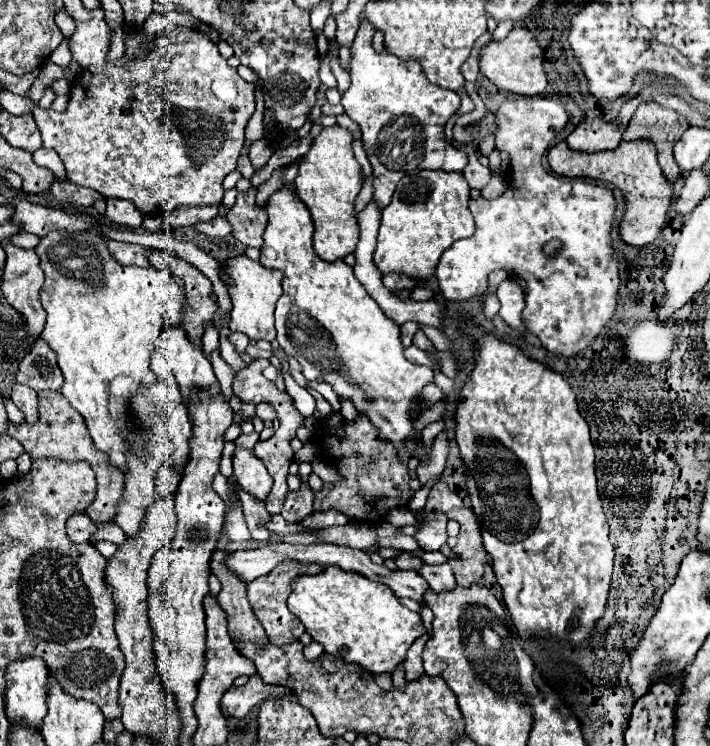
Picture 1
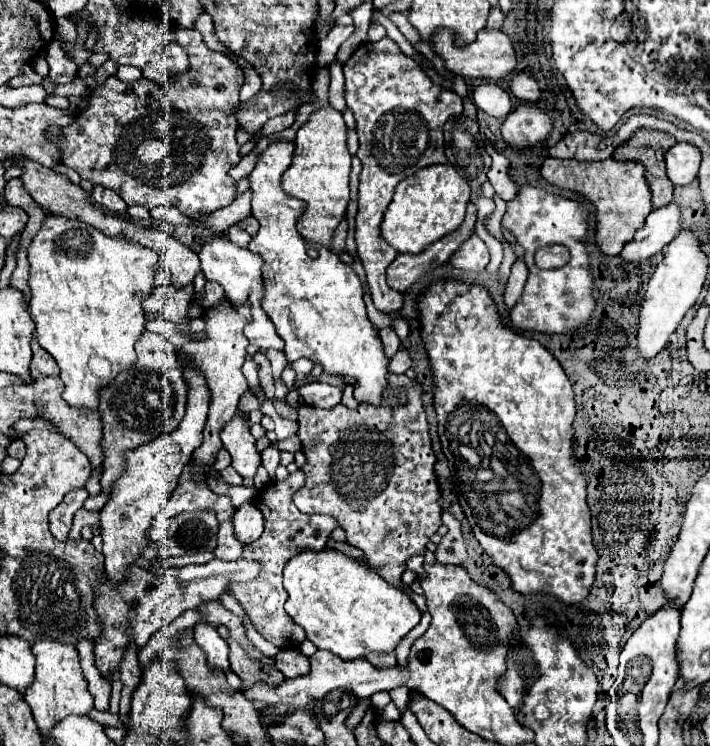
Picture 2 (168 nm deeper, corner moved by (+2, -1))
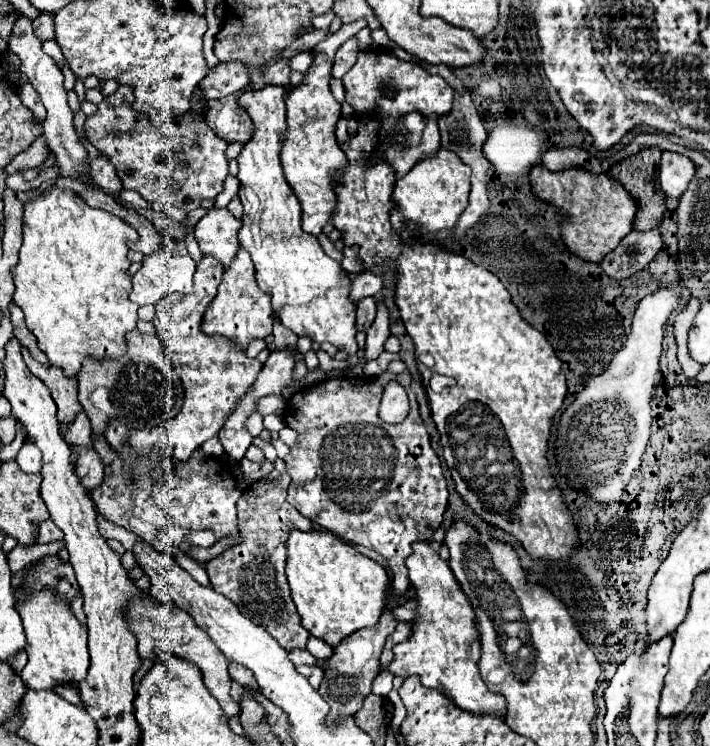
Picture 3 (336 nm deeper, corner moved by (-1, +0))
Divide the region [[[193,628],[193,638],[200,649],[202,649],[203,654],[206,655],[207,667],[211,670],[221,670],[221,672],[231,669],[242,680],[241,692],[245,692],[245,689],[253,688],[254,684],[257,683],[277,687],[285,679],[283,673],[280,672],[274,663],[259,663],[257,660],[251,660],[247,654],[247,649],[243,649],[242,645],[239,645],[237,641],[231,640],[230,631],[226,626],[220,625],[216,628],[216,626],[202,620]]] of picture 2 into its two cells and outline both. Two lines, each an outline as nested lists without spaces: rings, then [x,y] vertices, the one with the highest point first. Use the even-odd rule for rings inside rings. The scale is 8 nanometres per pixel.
[[[202,620],[194,628],[194,640],[206,655],[207,667],[225,672],[229,669],[229,648],[216,626]]]
[[[226,626],[217,627],[218,634],[222,636],[229,648],[229,669],[231,669],[241,680],[241,692],[245,689],[253,688],[254,684],[263,683],[268,685],[277,685],[285,679],[280,670],[273,664],[259,663],[257,660],[251,660],[247,654],[247,649],[235,640],[231,640],[230,631]]]

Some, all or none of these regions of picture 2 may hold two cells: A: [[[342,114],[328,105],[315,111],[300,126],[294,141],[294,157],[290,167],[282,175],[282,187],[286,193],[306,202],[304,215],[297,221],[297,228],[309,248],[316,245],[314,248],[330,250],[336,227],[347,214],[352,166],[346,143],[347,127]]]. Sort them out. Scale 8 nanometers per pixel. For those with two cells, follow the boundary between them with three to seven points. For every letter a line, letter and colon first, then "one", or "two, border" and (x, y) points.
A: one

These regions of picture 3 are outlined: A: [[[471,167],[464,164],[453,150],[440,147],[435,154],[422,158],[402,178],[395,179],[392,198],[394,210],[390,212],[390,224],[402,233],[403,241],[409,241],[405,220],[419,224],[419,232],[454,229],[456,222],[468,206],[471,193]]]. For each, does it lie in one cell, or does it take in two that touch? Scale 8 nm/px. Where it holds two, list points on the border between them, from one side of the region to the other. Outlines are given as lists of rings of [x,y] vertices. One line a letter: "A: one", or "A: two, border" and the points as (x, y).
A: one

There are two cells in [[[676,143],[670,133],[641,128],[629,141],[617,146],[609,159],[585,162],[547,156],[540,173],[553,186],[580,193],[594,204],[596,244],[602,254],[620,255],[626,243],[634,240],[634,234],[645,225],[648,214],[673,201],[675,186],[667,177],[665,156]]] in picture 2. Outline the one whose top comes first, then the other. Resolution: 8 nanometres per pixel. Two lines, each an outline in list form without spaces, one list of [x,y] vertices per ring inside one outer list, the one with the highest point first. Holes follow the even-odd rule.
[[[641,128],[635,131],[629,141],[617,146],[613,153],[613,157],[619,160],[639,161],[646,169],[646,180],[654,208],[662,208],[673,201],[675,186],[667,177],[665,156],[676,143],[676,138],[670,133]]]
[[[547,156],[542,162],[540,173],[542,178],[553,186],[580,193],[594,204],[596,207],[595,221],[597,222],[595,241],[599,245],[602,254],[620,255],[626,243],[634,240],[634,234],[645,225],[648,214],[655,209],[653,203],[651,203],[651,192],[646,180],[646,169],[639,164],[639,161],[619,160],[611,156],[609,159],[600,162],[585,162]]]

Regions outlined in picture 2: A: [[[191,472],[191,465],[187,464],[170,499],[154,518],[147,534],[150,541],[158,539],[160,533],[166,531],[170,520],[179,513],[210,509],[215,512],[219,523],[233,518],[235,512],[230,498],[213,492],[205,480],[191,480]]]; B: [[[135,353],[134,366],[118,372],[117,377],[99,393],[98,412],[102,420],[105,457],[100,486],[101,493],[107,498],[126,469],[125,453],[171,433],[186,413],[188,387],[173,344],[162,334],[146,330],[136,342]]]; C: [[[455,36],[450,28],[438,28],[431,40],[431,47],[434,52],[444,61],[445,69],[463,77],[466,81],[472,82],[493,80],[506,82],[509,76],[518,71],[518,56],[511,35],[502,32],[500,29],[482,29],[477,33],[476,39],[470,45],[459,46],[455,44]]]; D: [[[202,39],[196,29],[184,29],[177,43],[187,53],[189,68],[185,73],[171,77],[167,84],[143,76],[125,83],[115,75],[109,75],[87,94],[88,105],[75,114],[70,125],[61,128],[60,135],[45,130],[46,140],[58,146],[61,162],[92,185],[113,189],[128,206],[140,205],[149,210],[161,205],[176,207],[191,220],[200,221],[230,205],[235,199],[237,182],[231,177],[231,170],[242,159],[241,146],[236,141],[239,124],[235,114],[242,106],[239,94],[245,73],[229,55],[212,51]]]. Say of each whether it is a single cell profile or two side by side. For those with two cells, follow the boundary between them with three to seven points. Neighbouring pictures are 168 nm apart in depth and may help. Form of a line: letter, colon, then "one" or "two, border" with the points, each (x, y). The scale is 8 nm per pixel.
A: one
B: one
C: one
D: one

